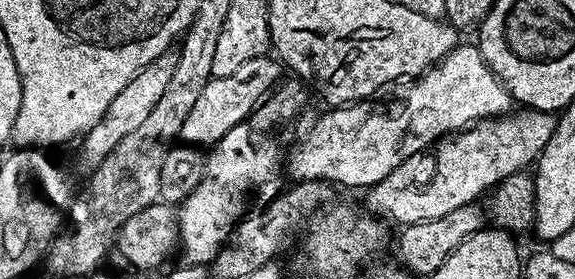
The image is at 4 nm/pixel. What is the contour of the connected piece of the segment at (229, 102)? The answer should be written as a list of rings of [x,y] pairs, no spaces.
[[[263,56],[240,64],[240,68],[232,72],[232,76],[211,78],[208,84],[204,84],[204,92],[200,92],[192,112],[188,112],[188,117],[184,120],[181,141],[199,148],[213,147],[230,129],[243,122],[266,101],[271,91],[283,81],[282,70],[284,71],[283,63],[277,57]]]

